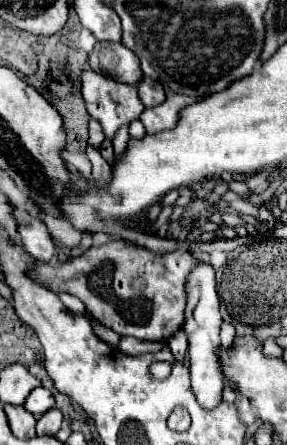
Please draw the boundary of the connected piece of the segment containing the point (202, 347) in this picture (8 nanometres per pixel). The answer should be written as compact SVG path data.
M199 263L197 271L193 271L193 279L189 279L189 303L185 309L185 333L189 337L189 369L191 369L191 387L195 393L197 403L211 411L221 403L221 391L223 391L223 369L221 369L221 313L219 313L219 297L215 287L215 269L211 265Z

